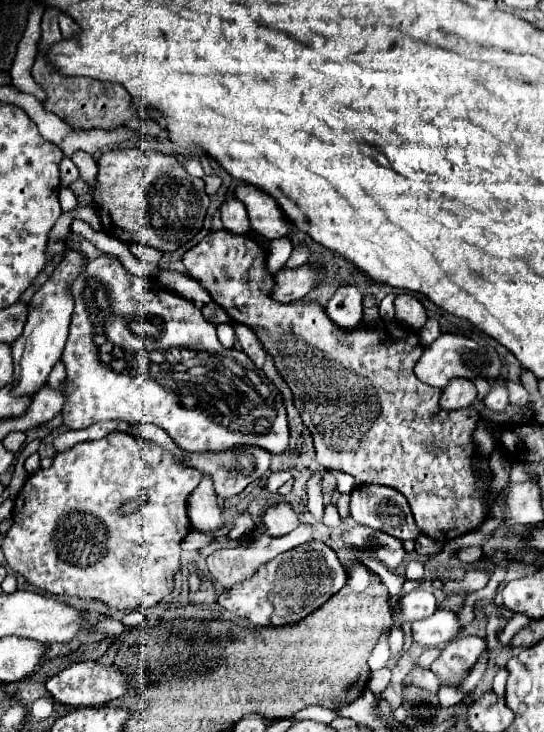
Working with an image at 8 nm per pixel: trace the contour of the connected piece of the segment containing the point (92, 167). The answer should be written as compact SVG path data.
M75 152L75 154L71 156L71 160L73 160L73 164L77 166L79 176L81 176L91 188L95 188L95 180L97 180L97 164L95 164L93 156L87 154L87 152Z

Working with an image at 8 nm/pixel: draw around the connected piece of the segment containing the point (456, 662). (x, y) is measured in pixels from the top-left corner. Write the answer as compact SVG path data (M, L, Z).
M463 636L449 642L441 656L431 664L431 670L443 678L459 678L475 666L475 660L485 652L485 640L479 636Z

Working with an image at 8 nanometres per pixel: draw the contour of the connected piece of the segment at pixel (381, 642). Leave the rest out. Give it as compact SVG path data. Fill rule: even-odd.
M395 622L389 626L389 630L385 634L379 636L379 640L377 640L377 644L375 644L375 648L373 648L371 656L369 656L369 668L371 670L385 668L385 664L387 664L387 660L391 656L391 652L389 652L389 632L391 632L393 626L395 626Z

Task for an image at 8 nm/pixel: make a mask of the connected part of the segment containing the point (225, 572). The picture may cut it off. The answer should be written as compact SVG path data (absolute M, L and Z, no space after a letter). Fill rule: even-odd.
M299 526L297 530L293 530L291 534L287 534L283 538L271 538L267 534L261 534L259 538L249 538L239 548L223 548L223 550L213 552L211 556L207 556L207 568L209 568L211 576L215 580L223 582L223 586L227 588L227 586L233 586L235 582L249 580L261 564L269 562L271 558L275 558L281 552L287 552L287 550L291 550L295 546L301 546L303 542L309 542L309 540L311 540L311 528L309 526Z

